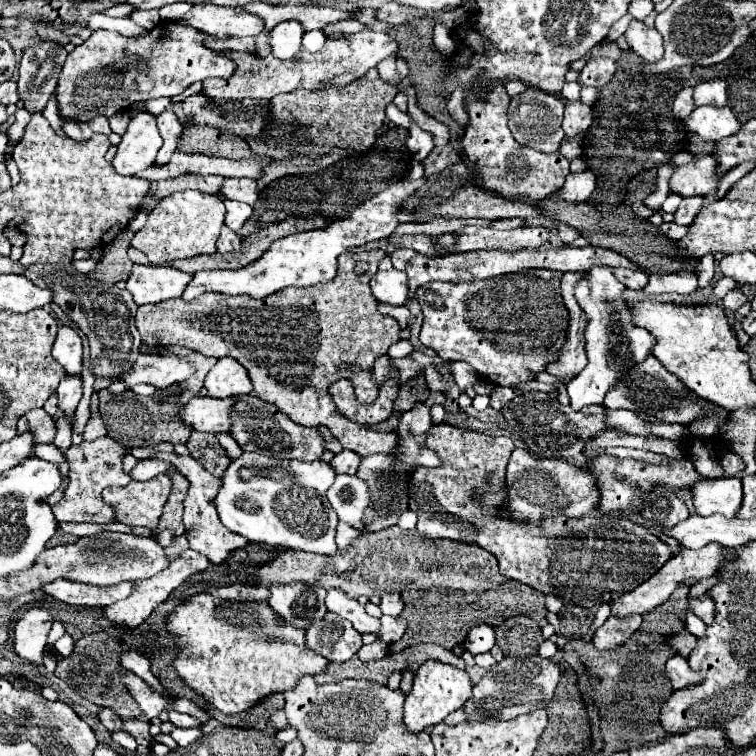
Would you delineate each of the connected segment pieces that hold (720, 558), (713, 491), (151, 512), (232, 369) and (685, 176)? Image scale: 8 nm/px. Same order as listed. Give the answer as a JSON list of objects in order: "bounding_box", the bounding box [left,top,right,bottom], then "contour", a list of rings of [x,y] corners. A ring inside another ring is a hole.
[{"bounding_box":[609,543,735,617],"contour":[[[709,543],[707,547],[701,547],[701,549],[681,549],[673,559],[669,559],[655,575],[651,575],[645,583],[641,583],[639,587],[635,587],[633,591],[613,599],[609,603],[611,607],[611,615],[615,617],[629,617],[633,613],[639,613],[639,615],[645,615],[649,611],[653,611],[655,607],[659,607],[661,603],[665,603],[671,593],[673,593],[673,587],[677,587],[679,583],[687,581],[687,579],[705,579],[705,577],[713,577],[717,573],[717,567],[721,563],[725,563],[727,559],[735,559],[735,551],[729,549],[729,547],[719,547],[717,543]]]},{"bounding_box":[691,477,743,517],"contour":[[[723,477],[723,479],[703,479],[691,485],[693,507],[697,515],[729,515],[735,517],[739,503],[743,499],[741,479],[739,477]]]},{"bounding_box":[103,475,171,531],"contour":[[[157,475],[143,483],[131,481],[127,487],[107,487],[103,501],[113,507],[115,521],[155,531],[169,493],[171,477]]]},{"bounding_box":[205,357,253,397],"contour":[[[221,357],[205,377],[205,389],[211,397],[247,395],[253,391],[247,371],[231,357]]]},{"bounding_box":[669,155,721,197],"contour":[[[705,155],[697,157],[685,167],[675,167],[673,175],[669,177],[669,189],[681,197],[707,195],[717,189],[719,179],[721,175],[715,175],[715,159]]]}]

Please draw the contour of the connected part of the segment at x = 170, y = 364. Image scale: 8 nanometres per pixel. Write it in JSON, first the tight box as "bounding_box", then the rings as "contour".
{"bounding_box":[119,355,193,389],"contour":[[[139,355],[133,367],[119,375],[129,387],[137,383],[147,383],[157,389],[165,389],[169,385],[181,383],[193,375],[193,365],[183,359],[169,355]]]}

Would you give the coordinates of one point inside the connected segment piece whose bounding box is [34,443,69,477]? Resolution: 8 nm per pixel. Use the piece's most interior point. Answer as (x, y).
(48, 452)

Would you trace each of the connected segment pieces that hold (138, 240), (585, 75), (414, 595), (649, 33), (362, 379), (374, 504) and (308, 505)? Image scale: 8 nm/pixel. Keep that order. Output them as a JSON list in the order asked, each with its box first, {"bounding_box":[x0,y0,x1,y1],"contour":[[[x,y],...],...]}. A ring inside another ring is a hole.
[{"bounding_box":[133,191,223,265],"contour":[[[177,191],[161,199],[149,213],[147,223],[133,237],[133,247],[143,251],[150,263],[160,265],[175,259],[187,259],[195,255],[215,253],[215,243],[223,227],[223,199],[219,195],[207,195],[201,191]]]},{"bounding_box":[579,57,617,87],"contour":[[[607,57],[589,59],[579,75],[579,83],[587,87],[603,87],[611,81],[613,73],[617,70],[617,63]]]},{"bounding_box":[389,581,547,653],"contour":[[[507,581],[499,585],[497,589],[483,591],[483,593],[463,593],[463,591],[451,591],[451,589],[431,589],[431,591],[411,589],[411,591],[401,591],[401,597],[405,603],[401,617],[407,621],[407,629],[399,641],[389,645],[389,653],[403,651],[417,643],[437,643],[445,649],[453,649],[455,645],[465,641],[471,627],[481,623],[497,627],[515,615],[531,617],[541,629],[547,625],[547,609],[545,609],[543,595],[515,581]]]},{"bounding_box":[625,21,663,63],"contour":[[[631,21],[631,25],[625,31],[625,39],[631,45],[631,49],[649,63],[659,61],[663,57],[663,43],[657,29],[651,29],[643,25],[641,21]]]},{"bounding_box":[339,363,379,403],"contour":[[[345,363],[339,369],[349,369],[353,371],[353,375],[349,377],[353,389],[355,389],[355,397],[361,403],[373,403],[377,399],[377,391],[379,391],[379,383],[375,381],[371,371],[363,371],[357,363]]]},{"bounding_box":[357,403,441,531],"contour":[[[417,403],[411,411],[403,413],[399,419],[399,425],[395,427],[395,433],[399,435],[397,451],[393,449],[389,455],[369,455],[361,459],[361,465],[357,469],[359,479],[363,479],[369,485],[371,493],[371,507],[365,511],[365,523],[367,531],[381,531],[391,525],[395,525],[403,511],[407,511],[407,489],[409,489],[409,477],[417,467],[435,467],[441,465],[439,455],[431,451],[425,445],[427,431],[431,429],[431,415],[429,407],[425,403]]]},{"bounding_box":[215,453,337,555],"contour":[[[243,453],[225,469],[215,507],[227,529],[253,543],[335,555],[337,515],[325,497],[331,479],[335,479],[335,471],[323,461],[305,463],[273,459],[261,453]]]}]

